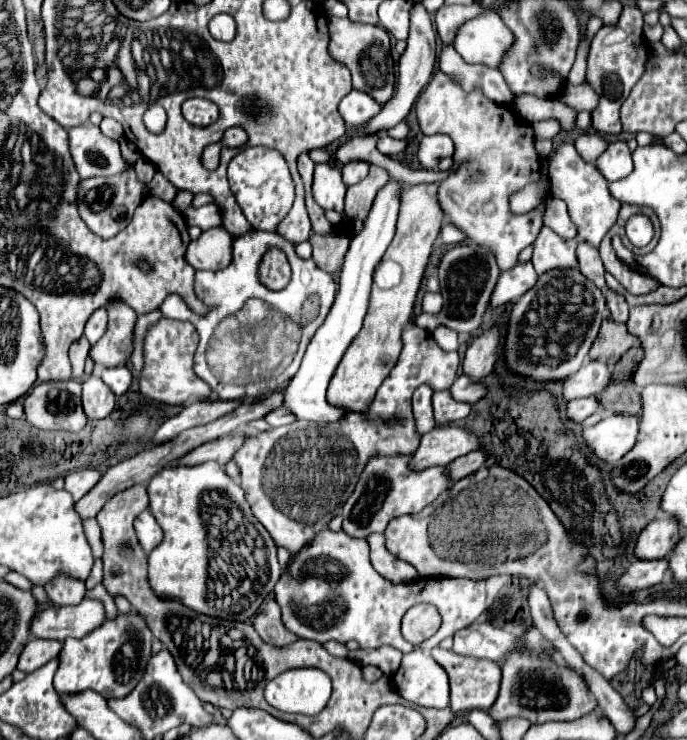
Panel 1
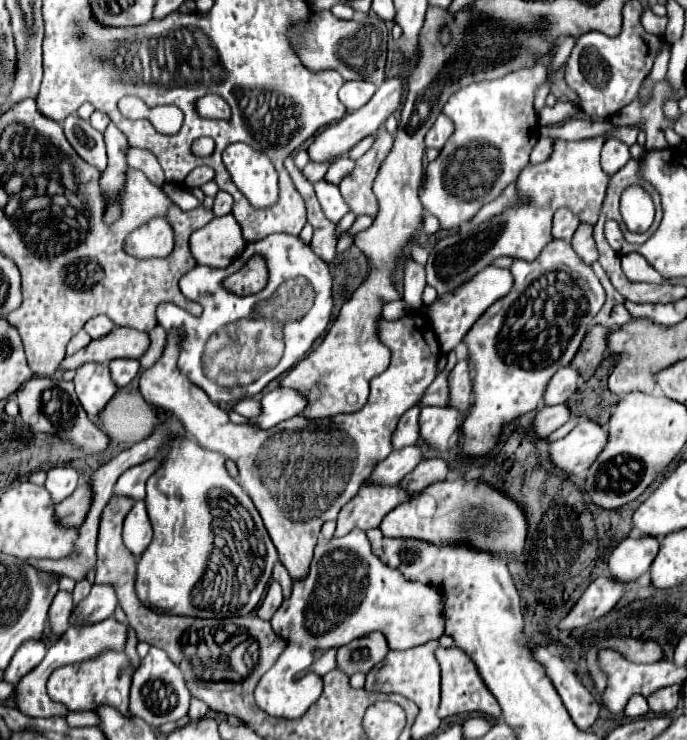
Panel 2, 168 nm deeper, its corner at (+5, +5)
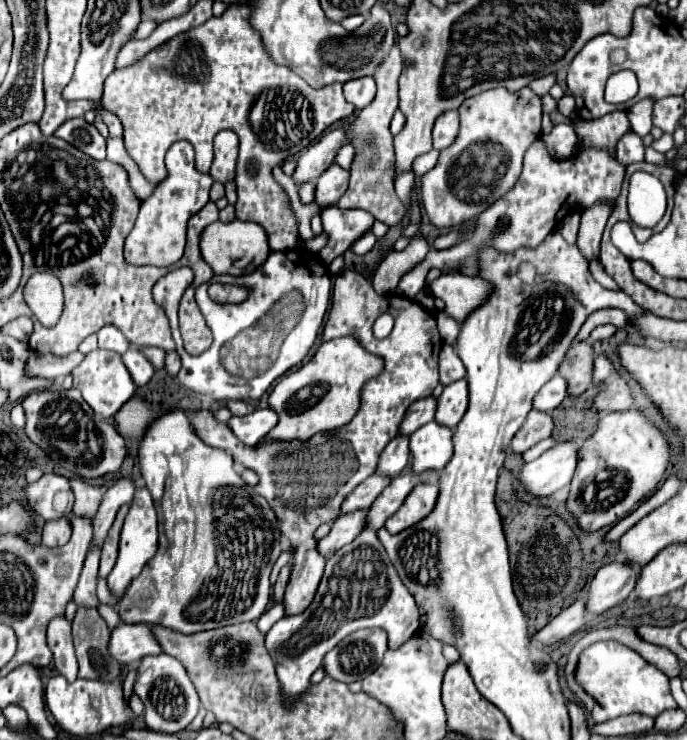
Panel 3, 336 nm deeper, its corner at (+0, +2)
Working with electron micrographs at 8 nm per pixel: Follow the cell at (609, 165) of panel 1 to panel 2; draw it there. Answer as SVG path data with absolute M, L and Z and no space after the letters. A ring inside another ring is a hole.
M608 139L604 143L604 147L602 147L602 169L606 175L618 173L630 159L632 157L628 151L628 145L624 145L622 141Z

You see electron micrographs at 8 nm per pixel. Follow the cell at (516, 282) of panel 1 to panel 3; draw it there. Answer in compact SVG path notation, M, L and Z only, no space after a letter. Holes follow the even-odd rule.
M443 274L437 280L425 284L433 296L445 302L445 312L457 322L463 322L469 312L481 306L491 294L491 284L477 276Z

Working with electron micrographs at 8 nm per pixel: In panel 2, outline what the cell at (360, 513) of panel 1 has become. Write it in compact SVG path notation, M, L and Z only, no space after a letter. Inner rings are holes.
M362 483L358 495L342 507L338 513L338 527L336 537L350 533L352 529L376 529L380 527L382 519L400 503L410 501L414 495L408 493L404 487L374 487L374 483Z

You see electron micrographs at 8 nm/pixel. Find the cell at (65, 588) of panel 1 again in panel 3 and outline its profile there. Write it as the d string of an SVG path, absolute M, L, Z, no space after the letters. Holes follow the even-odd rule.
M65 616L53 618L49 622L47 644L53 652L55 670L71 682L77 680L77 658L75 658L73 640L71 640L71 624L65 620Z

